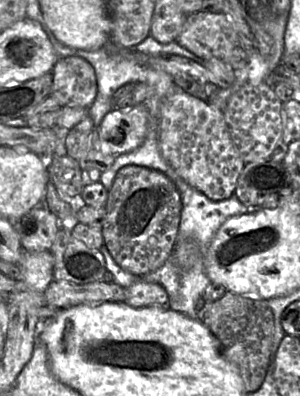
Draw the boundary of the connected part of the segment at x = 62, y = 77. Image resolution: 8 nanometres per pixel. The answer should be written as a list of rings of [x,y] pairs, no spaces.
[[[79,56],[60,57],[53,70],[53,85],[50,97],[56,99],[61,106],[79,106],[88,110],[97,95],[97,77],[94,67],[86,59]]]

